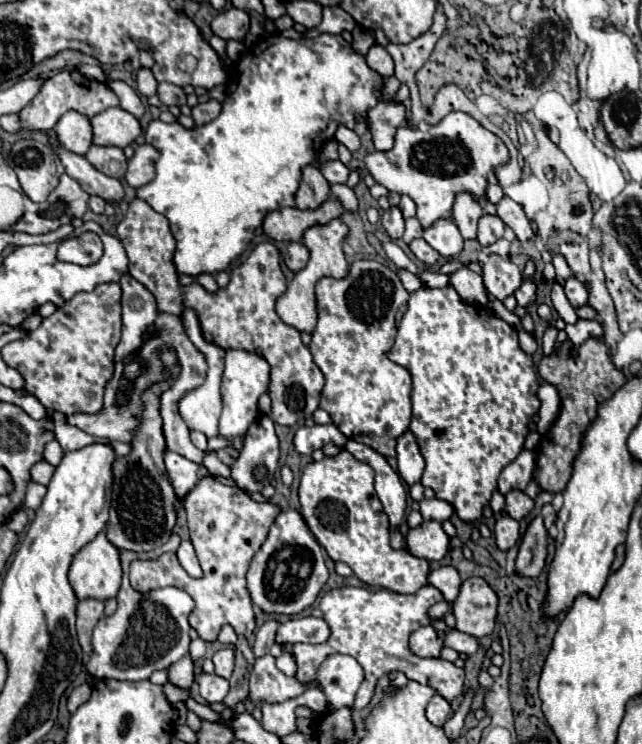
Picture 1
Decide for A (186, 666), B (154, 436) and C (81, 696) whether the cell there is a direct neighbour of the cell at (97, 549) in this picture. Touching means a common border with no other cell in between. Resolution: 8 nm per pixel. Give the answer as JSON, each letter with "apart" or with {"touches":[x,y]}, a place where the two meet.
{"A":"apart","B":{"touches":[111,541]},"C":"apart"}

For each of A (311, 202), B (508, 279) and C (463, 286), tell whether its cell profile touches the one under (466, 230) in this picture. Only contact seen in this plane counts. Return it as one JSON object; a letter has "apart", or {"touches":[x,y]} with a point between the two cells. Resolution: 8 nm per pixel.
{"A":"apart","B":"apart","C":"apart"}

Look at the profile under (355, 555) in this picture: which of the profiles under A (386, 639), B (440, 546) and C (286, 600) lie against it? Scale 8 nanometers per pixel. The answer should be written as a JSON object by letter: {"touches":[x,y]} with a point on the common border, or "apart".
{"A":{"touches":[394,591]},"B":{"touches":[416,556]},"C":{"touches":[312,533]}}

